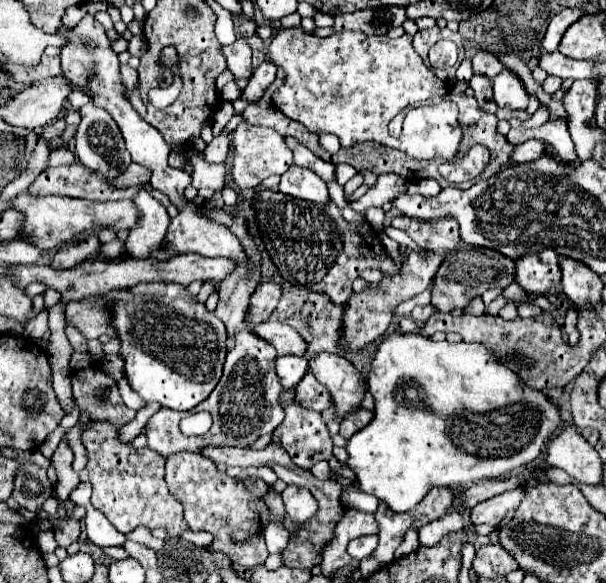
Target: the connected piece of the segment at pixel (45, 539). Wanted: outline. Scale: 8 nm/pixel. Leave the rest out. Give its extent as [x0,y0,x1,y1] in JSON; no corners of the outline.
[38,530,56,552]

